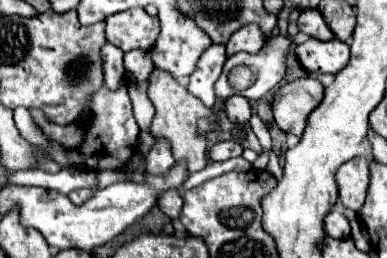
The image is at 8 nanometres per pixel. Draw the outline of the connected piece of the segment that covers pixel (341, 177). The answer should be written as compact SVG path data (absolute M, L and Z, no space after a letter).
M352 158L350 162L342 164L336 172L336 184L340 202L346 208L358 212L368 190L368 158Z

